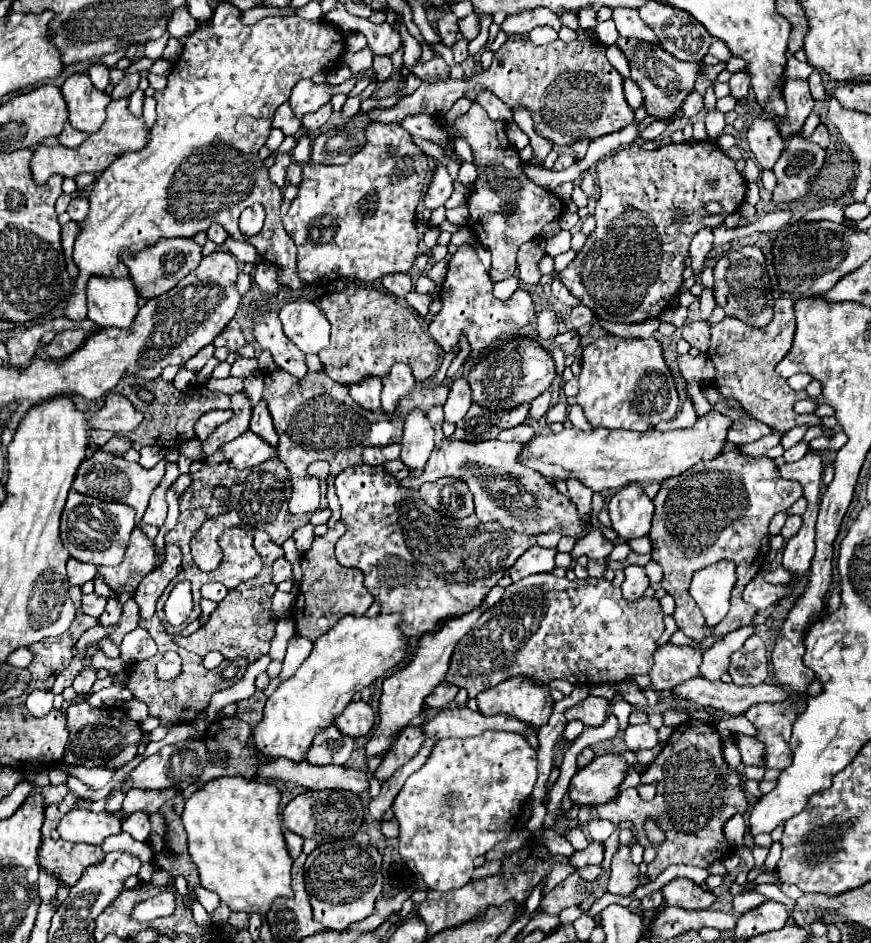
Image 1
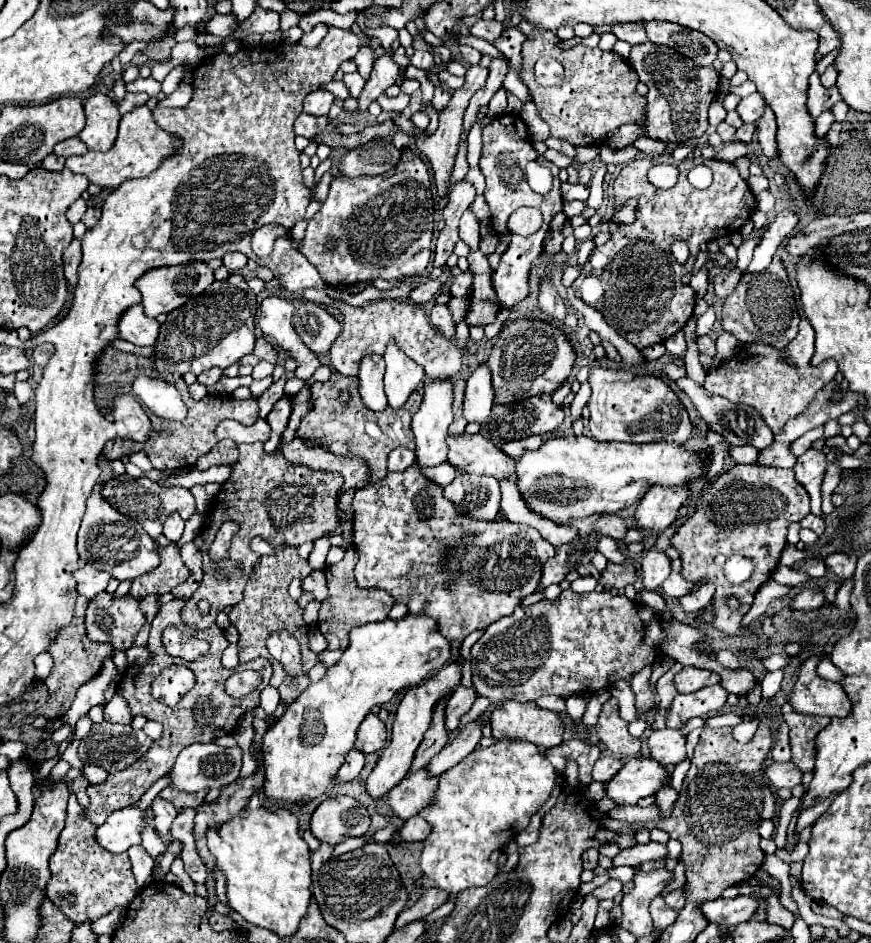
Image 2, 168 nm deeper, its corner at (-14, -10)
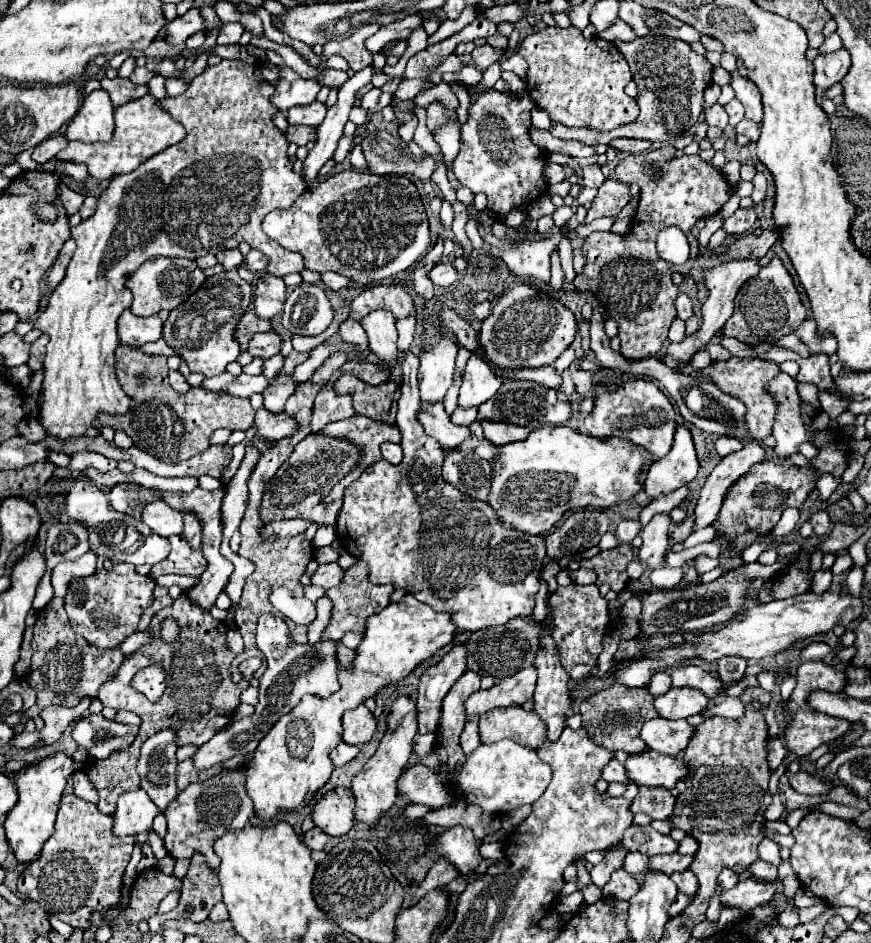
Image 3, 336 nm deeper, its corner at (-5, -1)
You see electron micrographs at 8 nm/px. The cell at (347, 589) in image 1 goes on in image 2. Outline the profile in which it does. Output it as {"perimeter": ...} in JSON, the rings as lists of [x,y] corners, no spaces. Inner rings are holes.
{"perimeter":[[[349,548],[345,552],[345,558],[329,568],[325,568],[325,578],[327,578],[327,588],[329,588],[329,596],[321,602],[319,608],[319,620],[317,626],[323,632],[323,636],[327,638],[327,650],[345,650],[349,644],[349,630],[367,622],[381,622],[387,618],[391,606],[395,604],[395,600],[383,592],[383,590],[367,590],[367,588],[359,588],[355,578],[353,578],[353,566],[357,564],[357,550]]]}

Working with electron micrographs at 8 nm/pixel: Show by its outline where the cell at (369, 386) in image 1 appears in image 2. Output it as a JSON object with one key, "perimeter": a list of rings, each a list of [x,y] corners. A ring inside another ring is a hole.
{"perimeter":[[[365,356],[359,368],[359,394],[367,408],[381,412],[387,408],[387,394],[383,388],[383,358],[381,356]]]}

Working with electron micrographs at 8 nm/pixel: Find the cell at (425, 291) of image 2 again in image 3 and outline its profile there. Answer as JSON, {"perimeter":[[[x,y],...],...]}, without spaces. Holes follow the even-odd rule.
{"perimeter":[[[442,261],[442,263],[438,263],[432,271],[430,271],[430,281],[434,283],[434,285],[440,285],[440,287],[450,287],[456,279],[458,279],[458,273],[456,273],[456,269],[452,267],[452,263],[448,263],[448,261]]]}

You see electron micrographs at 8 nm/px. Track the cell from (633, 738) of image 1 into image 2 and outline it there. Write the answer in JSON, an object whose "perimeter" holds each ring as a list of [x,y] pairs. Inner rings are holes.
{"perimeter":[[[655,730],[647,738],[647,748],[653,760],[659,764],[677,764],[685,758],[685,736],[679,730]]]}

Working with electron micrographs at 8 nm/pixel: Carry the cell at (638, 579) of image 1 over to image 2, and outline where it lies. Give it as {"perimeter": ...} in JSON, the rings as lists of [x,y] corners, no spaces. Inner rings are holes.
{"perimeter":[[[647,550],[647,552],[643,552],[641,574],[643,574],[643,588],[653,592],[671,574],[671,560],[663,552]]]}

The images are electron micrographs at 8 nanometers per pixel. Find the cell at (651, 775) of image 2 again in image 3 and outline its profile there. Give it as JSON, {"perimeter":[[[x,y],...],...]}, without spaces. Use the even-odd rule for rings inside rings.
{"perimeter":[[[644,751],[630,755],[626,761],[626,771],[632,783],[646,787],[664,787],[672,791],[678,781],[684,781],[690,773],[682,757],[660,755],[656,751]]]}

